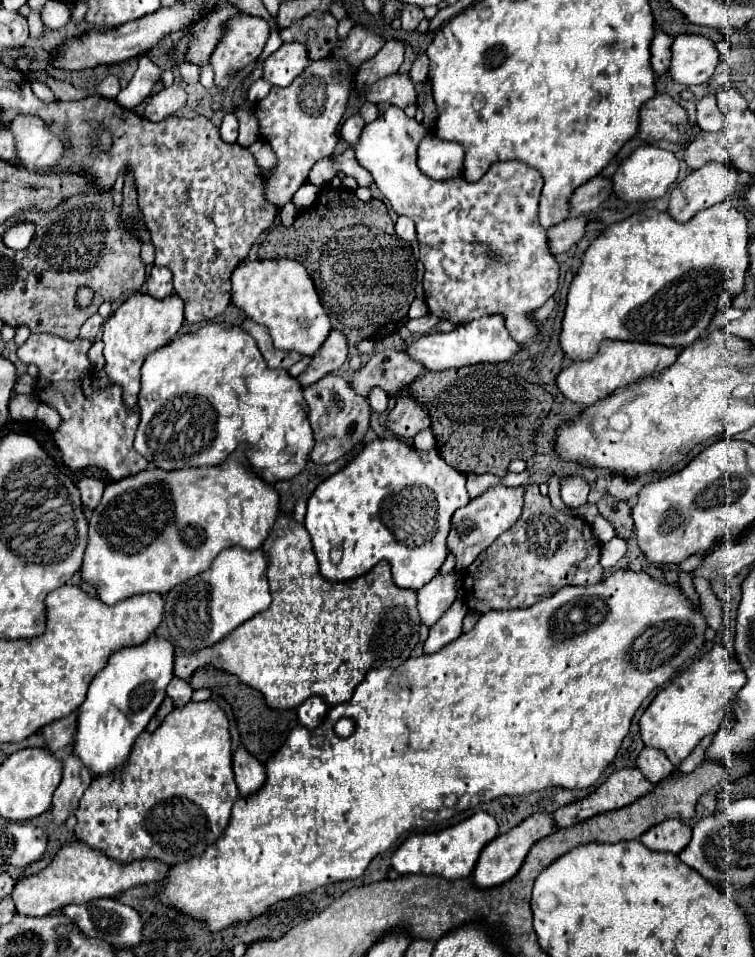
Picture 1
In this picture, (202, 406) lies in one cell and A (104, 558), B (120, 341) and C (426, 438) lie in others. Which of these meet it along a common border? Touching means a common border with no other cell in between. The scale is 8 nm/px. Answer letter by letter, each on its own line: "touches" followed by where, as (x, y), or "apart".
A: touches (220, 463)
B: touches (143, 364)
C: apart

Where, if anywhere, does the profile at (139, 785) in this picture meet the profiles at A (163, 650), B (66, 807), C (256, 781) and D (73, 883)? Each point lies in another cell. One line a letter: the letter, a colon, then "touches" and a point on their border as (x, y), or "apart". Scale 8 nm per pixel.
A: touches (127, 762)
B: touches (81, 797)
C: touches (234, 775)
D: touches (122, 862)

